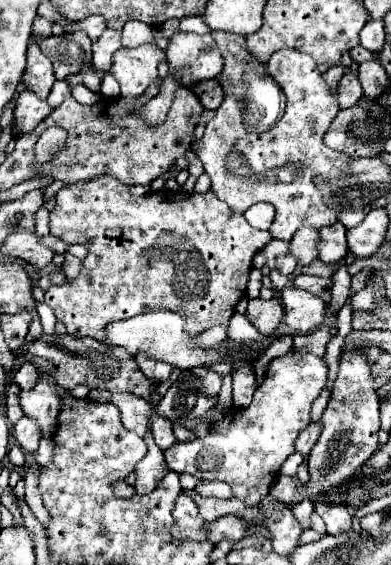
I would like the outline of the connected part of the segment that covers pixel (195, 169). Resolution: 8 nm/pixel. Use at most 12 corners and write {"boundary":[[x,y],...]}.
{"boundary":[[188,150],[184,157],[189,161],[188,171],[198,178],[204,173],[199,158]]}

